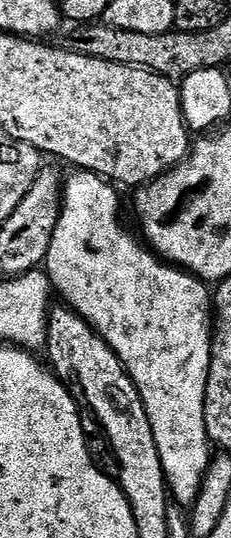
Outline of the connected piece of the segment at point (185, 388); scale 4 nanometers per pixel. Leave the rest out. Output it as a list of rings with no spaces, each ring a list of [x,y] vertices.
[[[77,170],[74,176],[64,181],[63,199],[61,201],[61,217],[55,226],[55,234],[51,238],[49,253],[43,268],[47,273],[50,285],[62,296],[64,303],[78,312],[83,319],[96,328],[98,334],[115,350],[115,354],[123,362],[127,374],[135,382],[139,394],[143,398],[143,406],[147,410],[147,418],[151,422],[151,430],[155,434],[155,446],[159,450],[159,458],[163,462],[165,478],[169,485],[172,499],[181,506],[192,506],[197,501],[201,484],[205,481],[205,471],[211,461],[211,441],[205,429],[205,391],[209,377],[209,363],[213,353],[213,329],[211,327],[211,292],[207,289],[206,281],[197,279],[192,272],[184,271],[158,258],[140,239],[136,240],[127,229],[121,225],[121,200],[117,197],[118,189],[110,181],[100,177],[96,172]]]

